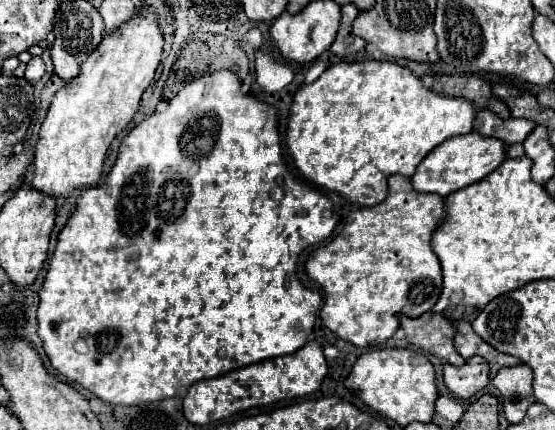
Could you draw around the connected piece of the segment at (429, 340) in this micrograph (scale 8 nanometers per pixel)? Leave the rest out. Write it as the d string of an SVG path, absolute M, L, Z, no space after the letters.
M427 312L419 318L399 316L399 322L401 322L401 328L405 330L407 340L415 348L425 350L455 366L465 364L465 360L453 348L453 326L445 316Z

